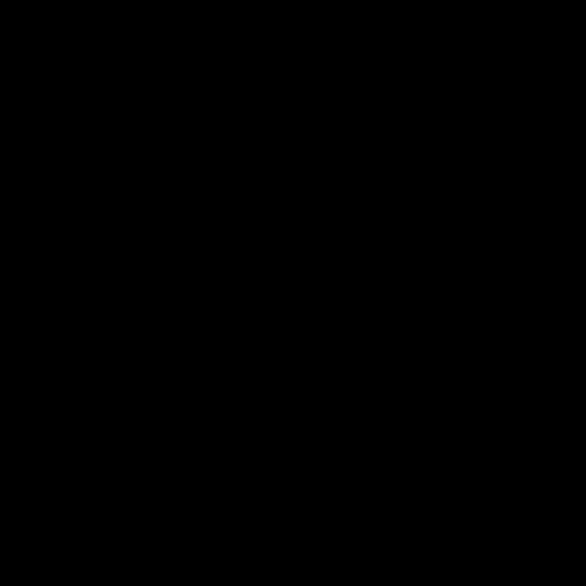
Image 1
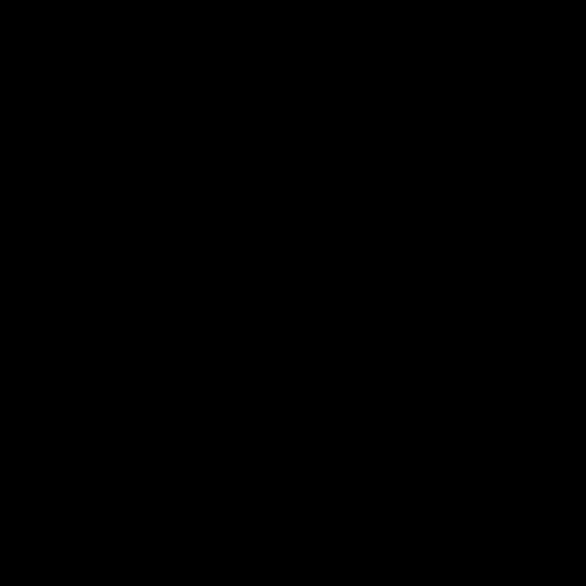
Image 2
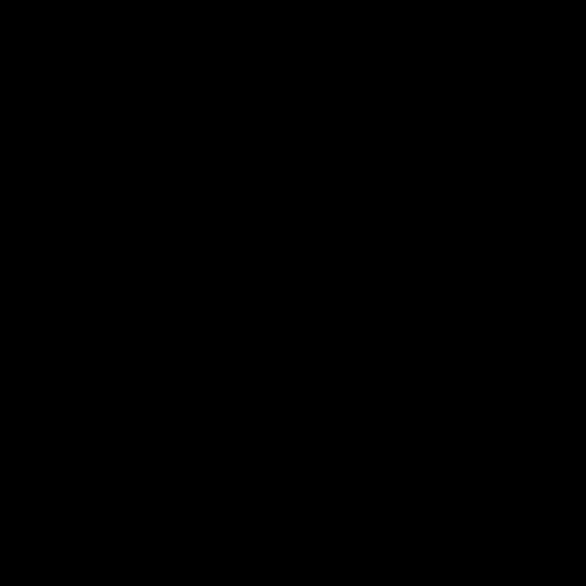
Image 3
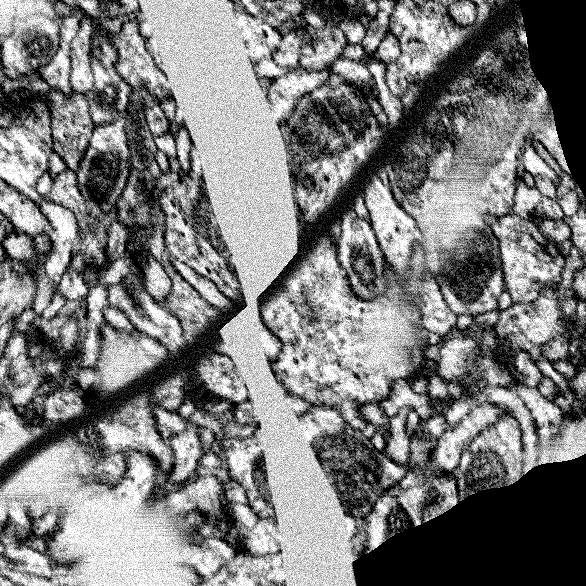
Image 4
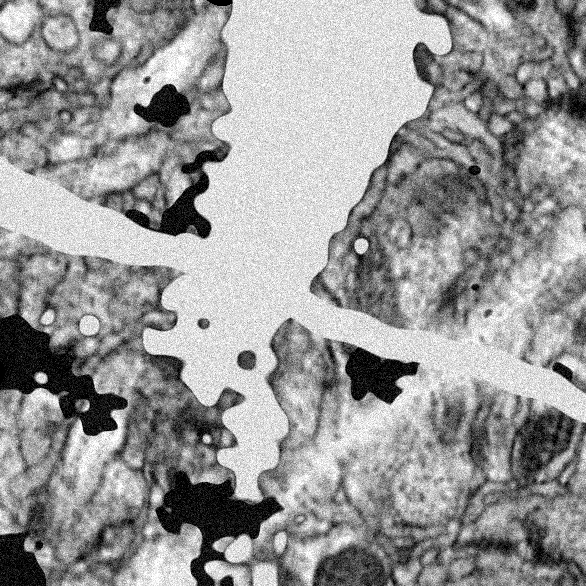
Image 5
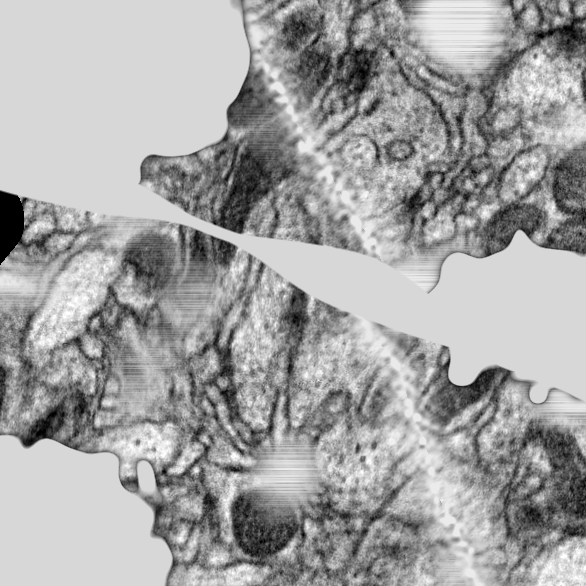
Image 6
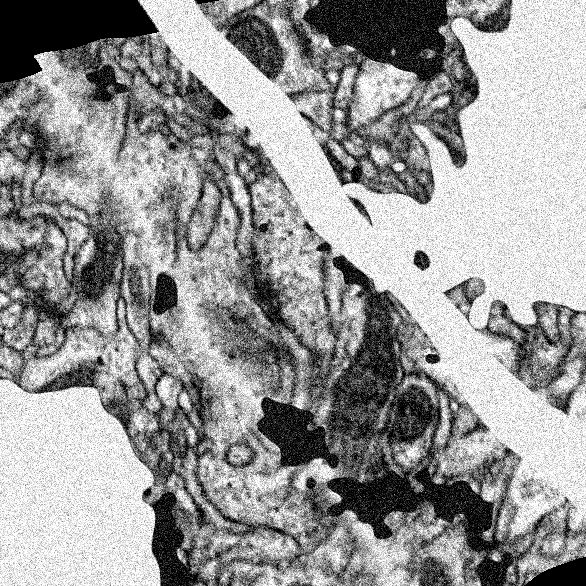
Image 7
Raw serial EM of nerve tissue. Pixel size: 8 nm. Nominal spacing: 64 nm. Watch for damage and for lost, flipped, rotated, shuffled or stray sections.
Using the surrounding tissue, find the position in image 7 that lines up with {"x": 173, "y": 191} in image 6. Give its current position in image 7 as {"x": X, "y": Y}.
{"x": 470, "y": 286}

